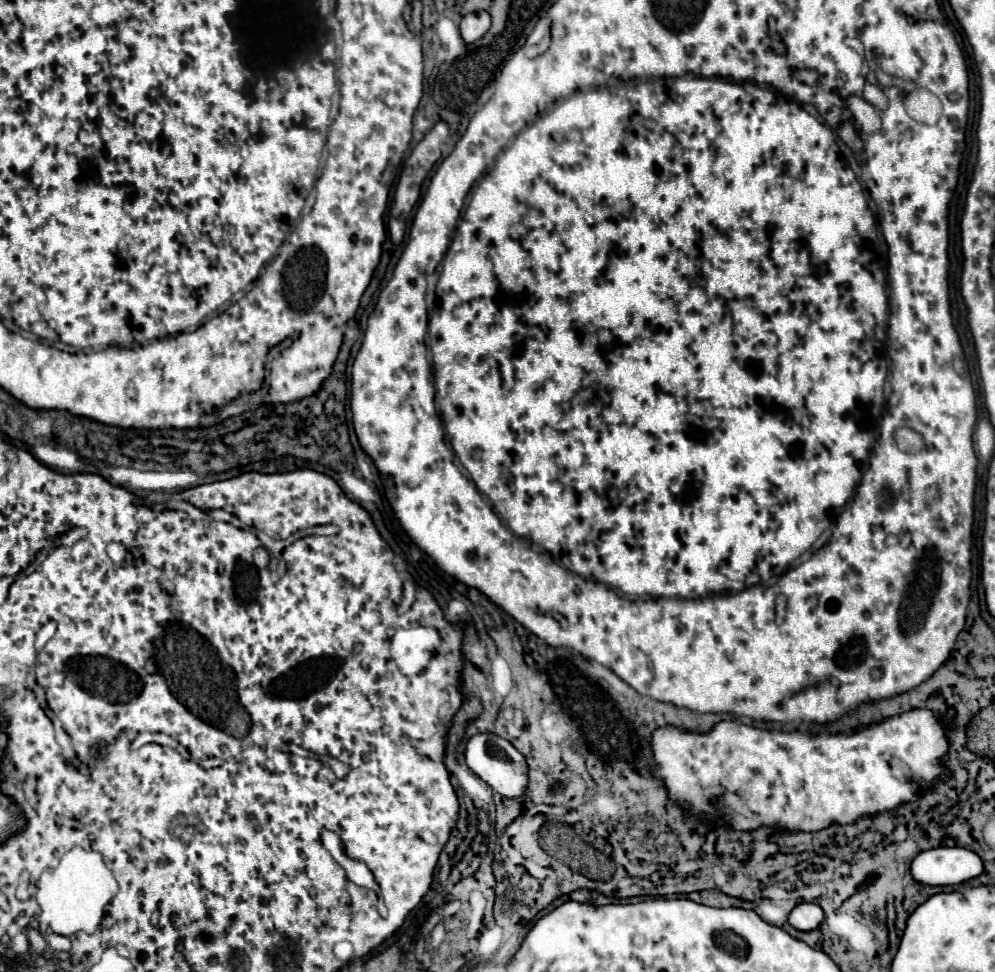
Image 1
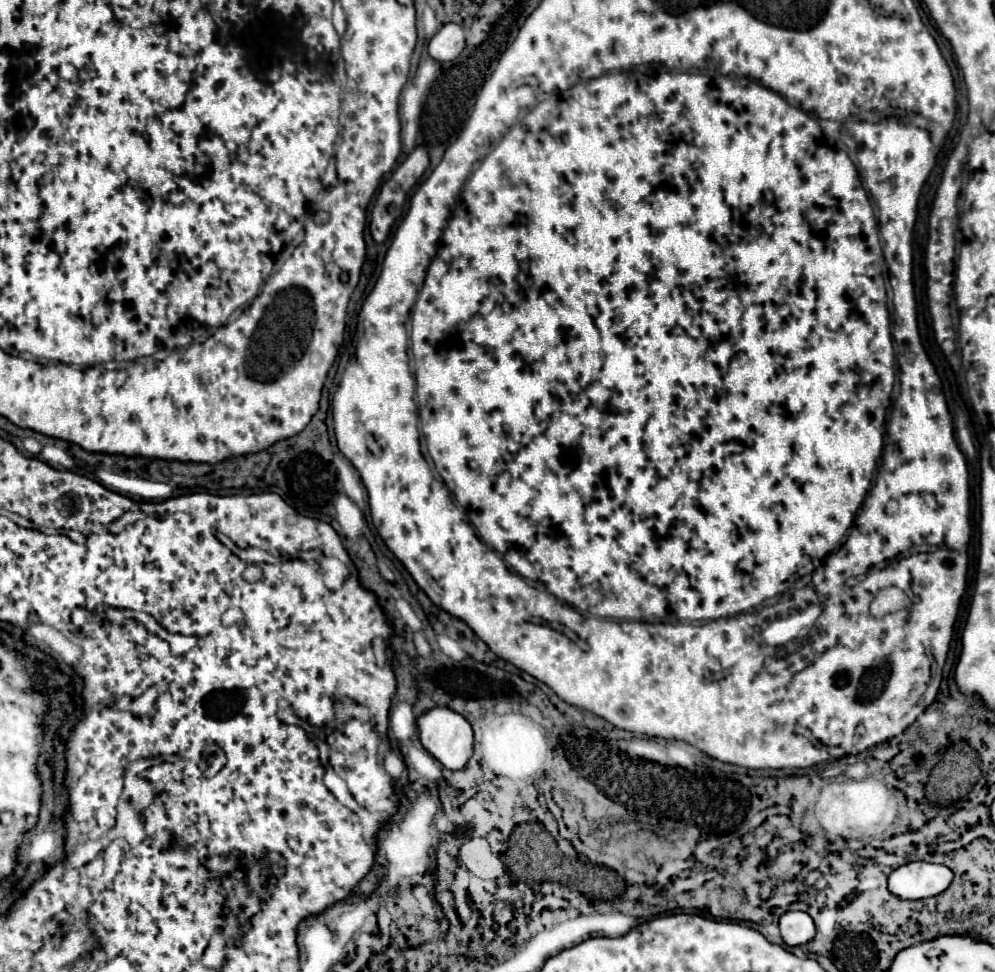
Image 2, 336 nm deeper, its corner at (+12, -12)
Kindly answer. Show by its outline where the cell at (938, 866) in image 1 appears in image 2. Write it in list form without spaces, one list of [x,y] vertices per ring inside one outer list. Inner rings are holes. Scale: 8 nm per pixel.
[[[909,862],[889,874],[889,892],[903,900],[937,896],[949,888],[953,872],[943,864]]]

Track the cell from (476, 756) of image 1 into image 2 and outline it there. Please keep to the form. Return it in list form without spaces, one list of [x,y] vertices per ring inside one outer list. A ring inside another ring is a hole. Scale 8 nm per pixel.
[[[433,706],[431,710],[423,712],[417,718],[417,730],[419,730],[419,742],[423,744],[423,748],[431,756],[435,756],[445,768],[449,770],[465,768],[465,764],[473,754],[473,730],[465,716],[445,706]]]

